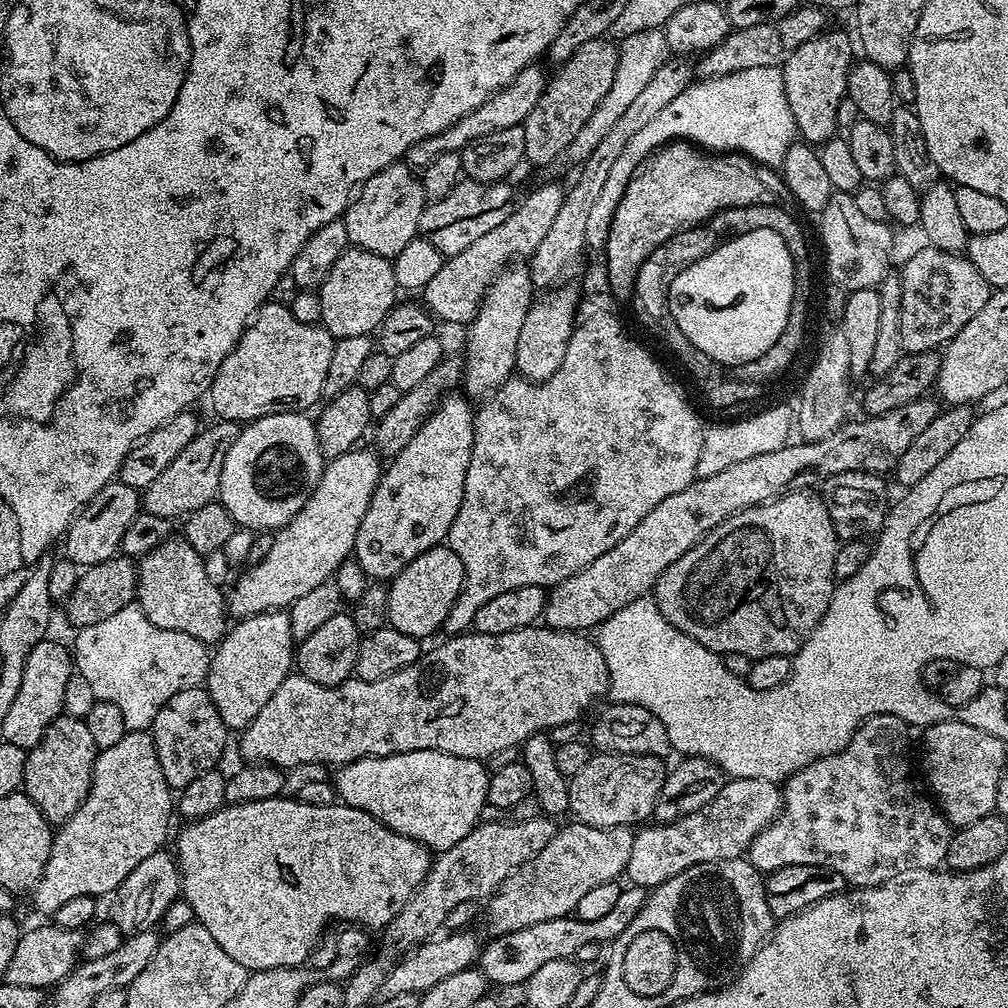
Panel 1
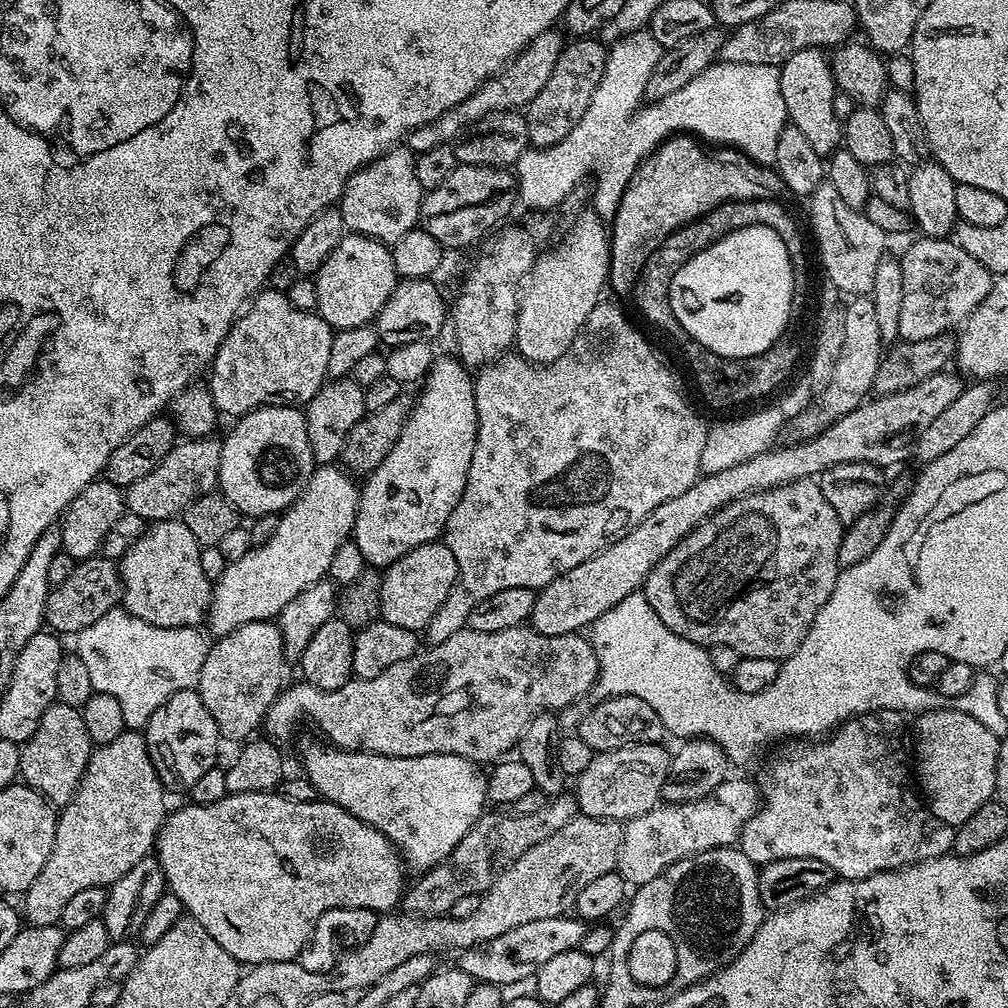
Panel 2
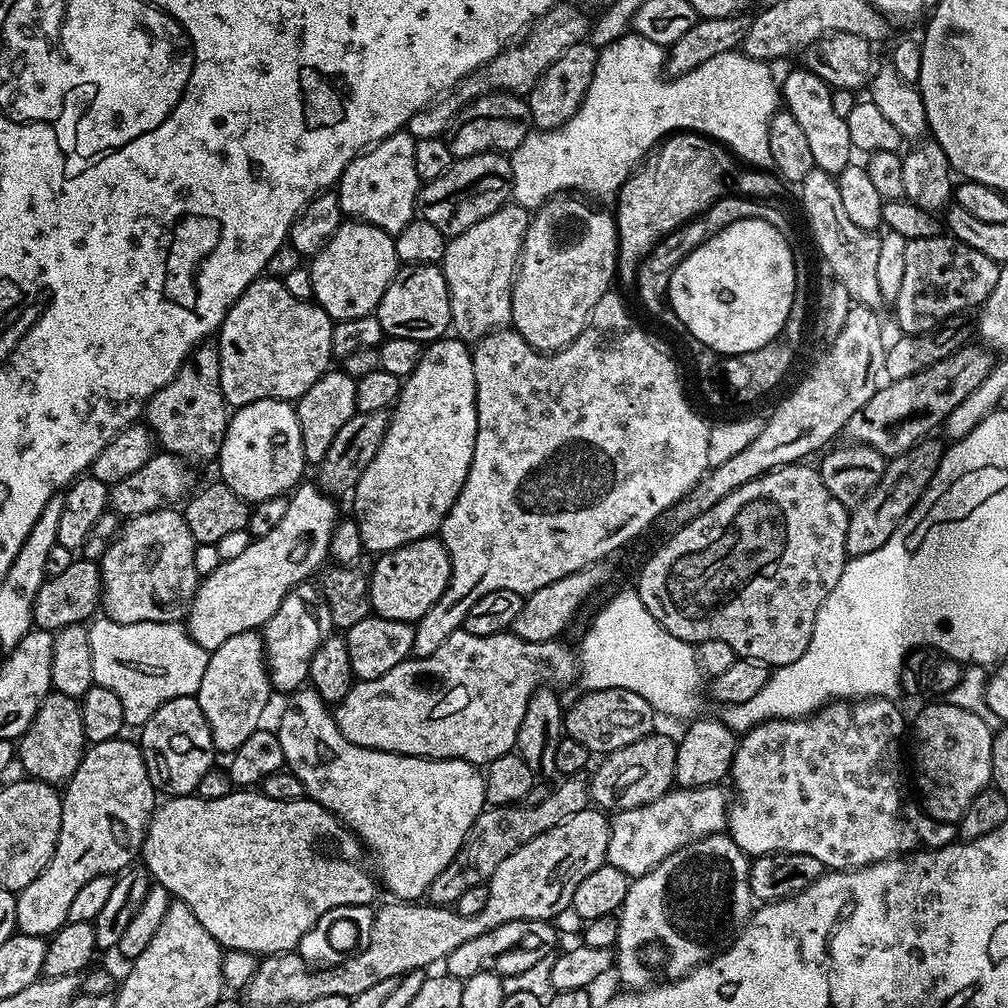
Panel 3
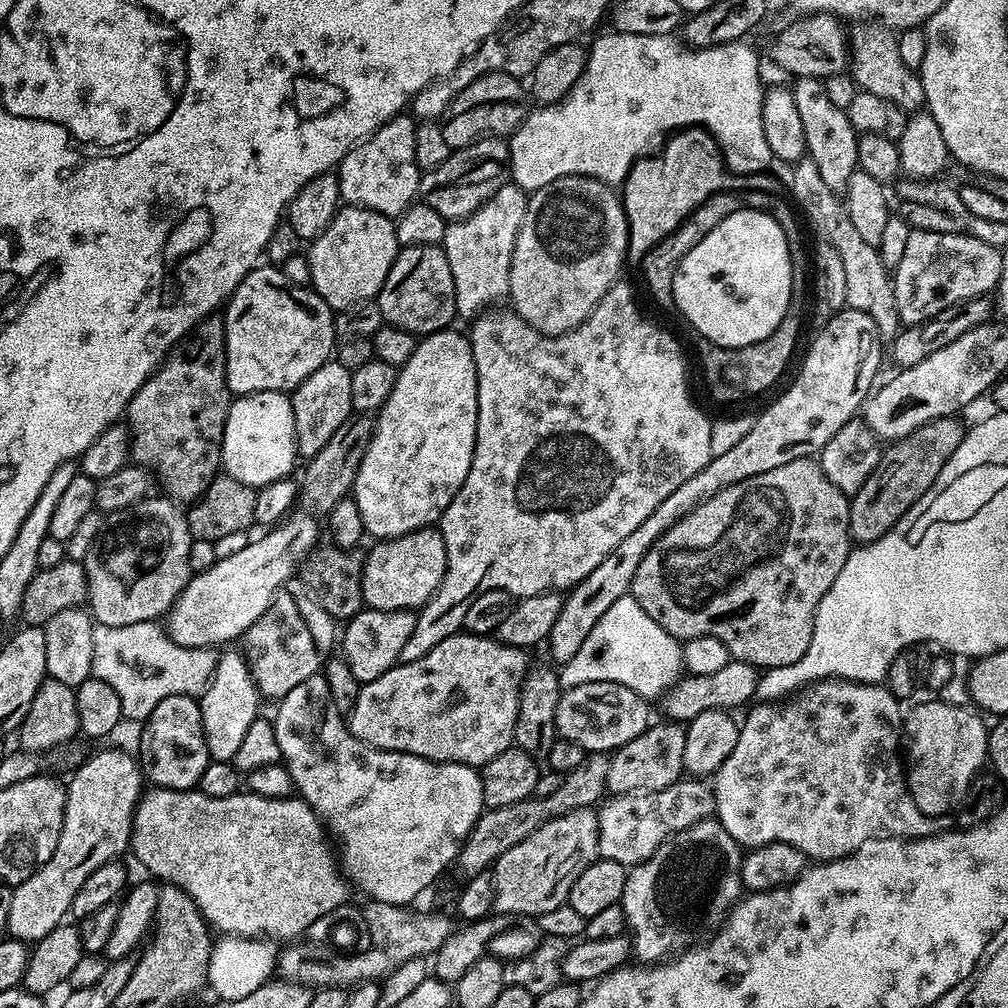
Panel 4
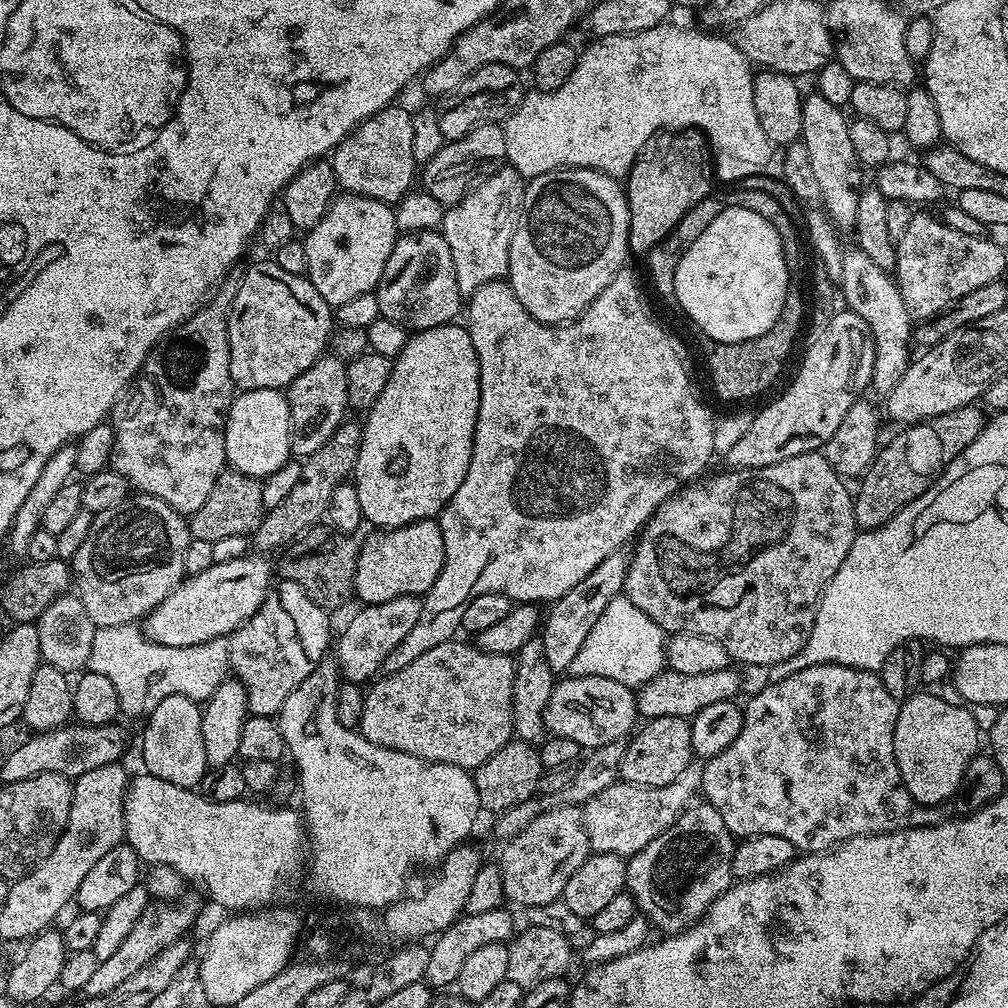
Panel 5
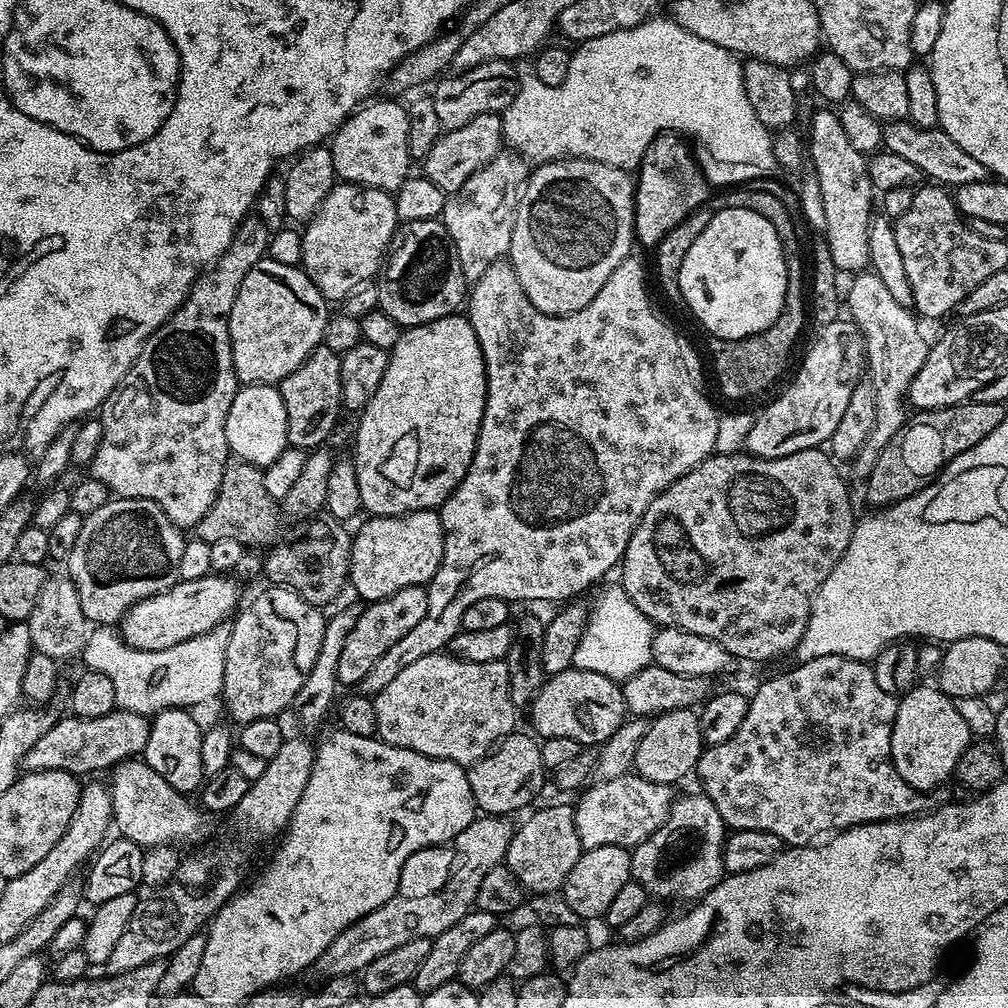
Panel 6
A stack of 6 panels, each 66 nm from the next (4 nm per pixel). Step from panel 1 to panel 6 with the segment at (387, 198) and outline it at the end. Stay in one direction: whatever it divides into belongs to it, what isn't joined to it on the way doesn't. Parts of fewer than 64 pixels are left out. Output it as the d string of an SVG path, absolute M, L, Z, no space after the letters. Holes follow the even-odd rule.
M373 99L371 102L357 107L356 111L347 120L342 122L340 129L332 133L330 147L332 149L332 157L334 158L334 170L337 177L343 183L357 184L358 186L366 186L374 190L382 190L383 192L395 194L402 186L402 182L408 179L410 175L408 167L413 167L414 164L412 155L410 154L410 146L408 145L410 142L408 109L403 103L400 105L396 101L399 99L388 99L392 100Z

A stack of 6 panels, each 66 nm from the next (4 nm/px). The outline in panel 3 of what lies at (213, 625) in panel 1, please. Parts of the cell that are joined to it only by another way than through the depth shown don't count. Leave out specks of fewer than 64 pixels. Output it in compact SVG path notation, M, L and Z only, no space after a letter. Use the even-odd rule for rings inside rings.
M175 507L159 508L146 514L129 516L120 525L119 532L98 562L100 565L100 582L102 585L102 612L107 619L123 624L134 622L173 622L185 615L196 594L198 577L194 570L194 550L196 539L186 526L183 511Z

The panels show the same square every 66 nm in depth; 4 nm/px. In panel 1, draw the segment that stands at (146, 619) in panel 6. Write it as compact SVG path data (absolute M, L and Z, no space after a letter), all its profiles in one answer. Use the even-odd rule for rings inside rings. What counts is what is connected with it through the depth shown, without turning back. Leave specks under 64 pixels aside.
M353 450L341 456L333 456L325 463L324 477L318 482L314 494L310 494L306 506L302 506L302 510L294 514L292 521L275 533L274 546L266 554L266 558L244 570L249 572L242 573L237 578L236 585L234 580L231 585L232 596L230 592L230 612L233 617L257 616L263 612L291 608L298 598L302 598L302 594L310 594L314 586L322 586L322 582L333 579L338 566L342 566L342 562L353 555L358 526L362 526L362 517L370 506L370 498L378 486L382 471L381 457L375 451L360 451Z

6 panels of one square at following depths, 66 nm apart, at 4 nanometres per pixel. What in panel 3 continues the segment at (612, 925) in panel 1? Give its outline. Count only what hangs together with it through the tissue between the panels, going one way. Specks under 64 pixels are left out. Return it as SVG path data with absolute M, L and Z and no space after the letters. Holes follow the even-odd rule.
M546 920L506 922L450 950L447 960L443 961L442 968L447 975L462 981L470 979L479 972L498 972L501 977L517 975L520 971L530 970L536 963L549 959L557 951L556 940L558 940L558 933L552 922Z

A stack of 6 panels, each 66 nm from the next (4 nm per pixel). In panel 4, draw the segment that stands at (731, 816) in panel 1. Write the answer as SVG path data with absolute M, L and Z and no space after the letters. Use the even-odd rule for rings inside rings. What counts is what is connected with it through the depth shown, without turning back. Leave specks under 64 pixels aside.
M681 778L657 792L609 795L596 813L599 859L625 866L641 864L671 836L694 826L699 820L709 819L715 811L716 800L712 796L711 787L700 778Z

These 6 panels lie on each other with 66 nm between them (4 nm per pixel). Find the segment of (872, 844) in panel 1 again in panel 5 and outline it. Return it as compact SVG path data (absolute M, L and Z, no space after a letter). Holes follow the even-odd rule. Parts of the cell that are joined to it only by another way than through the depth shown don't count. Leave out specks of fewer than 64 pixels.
M819 664L806 666L806 670L798 670L790 674L790 678L772 680L761 692L752 696L749 704L743 705L744 721L742 730L738 730L738 738L722 750L722 754L714 754L714 758L703 761L704 773L700 776L700 784L704 787L703 799L722 814L722 822L732 831L733 837L743 838L758 834L778 834L778 838L786 838L794 842L794 846L801 853L815 854L827 852L838 844L844 844L850 838L859 836L873 836L883 832L898 832L901 828L933 828L935 824L949 819L949 809L944 806L929 806L914 802L910 790L902 782L902 774L898 774L898 762L894 758L894 726L898 722L901 701L895 700L882 686L879 675L867 672L854 666L841 664Z

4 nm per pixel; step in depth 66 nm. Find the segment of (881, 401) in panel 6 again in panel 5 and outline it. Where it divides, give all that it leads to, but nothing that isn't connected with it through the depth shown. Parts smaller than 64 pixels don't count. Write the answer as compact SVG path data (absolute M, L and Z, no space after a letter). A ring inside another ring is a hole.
M848 250L844 253L838 292L842 300L848 303L845 304L847 311L858 314L858 318L870 326L870 334L874 338L871 387L877 388L880 394L894 390L894 386L898 386L898 378L906 374L910 363L908 343L911 345L914 340L914 321L910 314L906 314L906 306L902 303L902 294L895 279L887 269L878 266L874 258L866 258L866 254L858 250Z

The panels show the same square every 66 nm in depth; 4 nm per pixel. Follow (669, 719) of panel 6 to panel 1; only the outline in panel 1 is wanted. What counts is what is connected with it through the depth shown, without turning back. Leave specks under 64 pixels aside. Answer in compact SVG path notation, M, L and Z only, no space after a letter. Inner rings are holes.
M593 754L590 762L586 762L586 766L568 781L571 815L576 815L573 817L579 823L595 828L643 825L656 811L658 794L666 775L664 763L658 756Z

